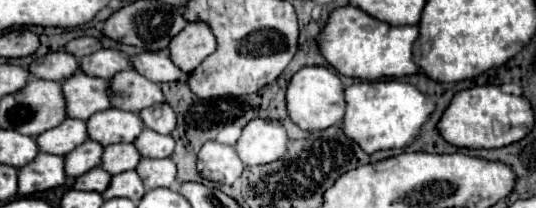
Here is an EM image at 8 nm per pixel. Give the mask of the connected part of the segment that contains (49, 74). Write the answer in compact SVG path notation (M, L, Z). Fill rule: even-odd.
M67 50L49 52L43 58L37 58L29 66L29 72L35 78L57 80L57 82L63 82L65 78L71 78L77 70L79 70L79 60L73 54L69 54Z

